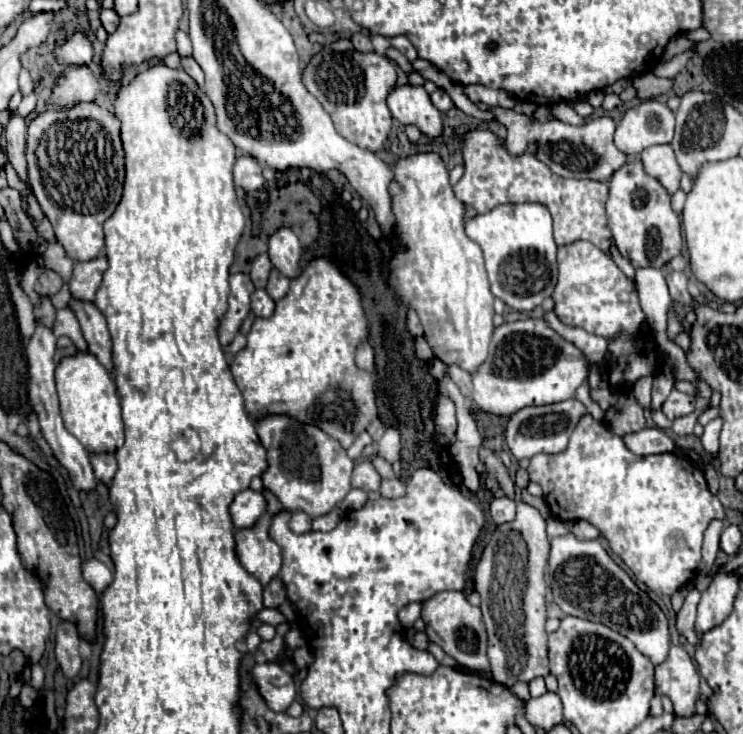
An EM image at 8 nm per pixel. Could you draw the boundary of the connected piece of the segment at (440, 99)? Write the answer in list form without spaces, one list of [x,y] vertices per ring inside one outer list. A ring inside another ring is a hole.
[[[436,90],[436,92],[430,96],[430,100],[432,100],[432,104],[434,104],[440,112],[448,112],[450,108],[454,108],[452,98],[450,98],[444,90]]]

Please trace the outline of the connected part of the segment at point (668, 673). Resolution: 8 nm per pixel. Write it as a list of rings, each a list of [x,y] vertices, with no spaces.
[[[672,646],[666,662],[656,666],[656,692],[670,696],[676,718],[690,718],[696,714],[700,674],[682,646]]]

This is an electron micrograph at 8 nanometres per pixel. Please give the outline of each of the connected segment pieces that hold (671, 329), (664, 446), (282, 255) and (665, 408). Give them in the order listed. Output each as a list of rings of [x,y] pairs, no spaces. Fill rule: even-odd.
[[[670,310],[670,312],[668,312],[668,338],[674,340],[682,330],[684,330],[684,328],[682,328],[682,324],[680,324],[678,318],[676,318],[676,312]]]
[[[644,428],[640,432],[632,432],[624,436],[626,448],[634,454],[646,456],[646,454],[662,454],[662,452],[674,452],[676,444],[674,440],[660,428]]]
[[[280,228],[272,234],[270,244],[268,244],[268,254],[272,264],[284,272],[284,276],[288,276],[290,280],[300,276],[300,242],[298,236],[290,230],[290,228]]]
[[[672,388],[670,396],[666,398],[666,402],[662,404],[662,412],[674,420],[674,418],[680,418],[680,416],[686,416],[690,414],[690,410],[694,410],[694,398],[690,398],[688,394]]]

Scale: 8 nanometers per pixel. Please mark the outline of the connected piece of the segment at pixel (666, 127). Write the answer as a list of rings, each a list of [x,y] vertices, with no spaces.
[[[646,100],[624,114],[616,128],[614,144],[632,160],[648,146],[670,144],[674,122],[674,112],[666,104]]]

